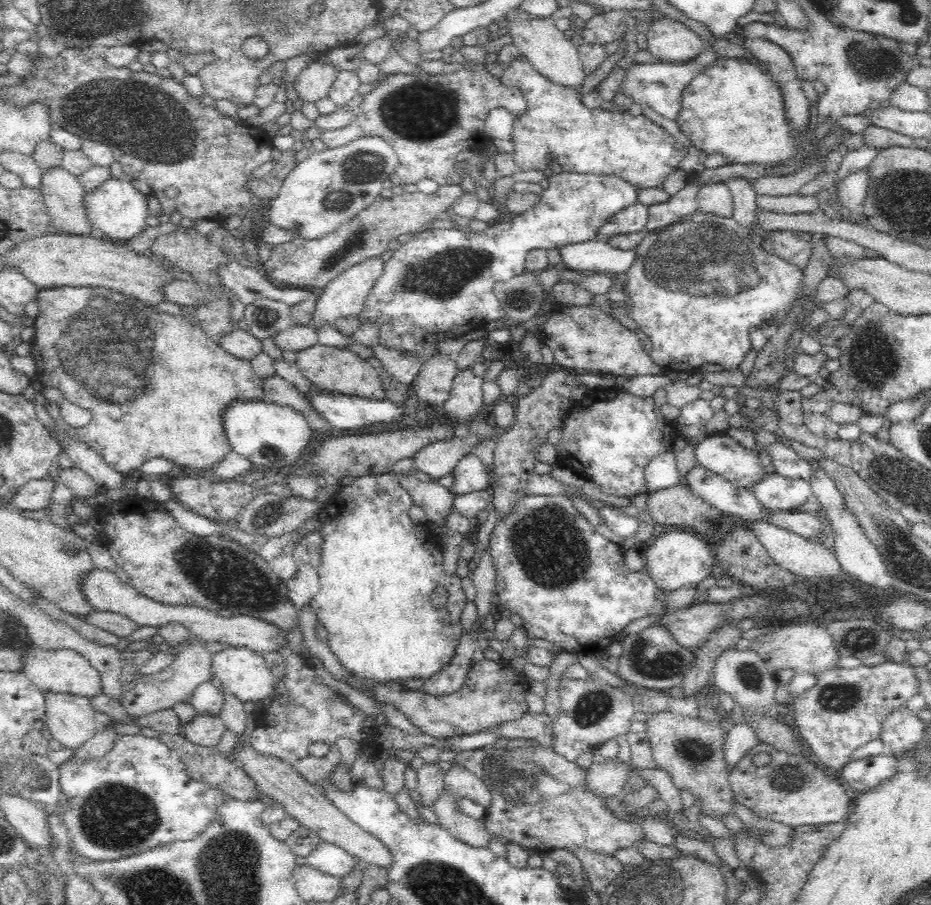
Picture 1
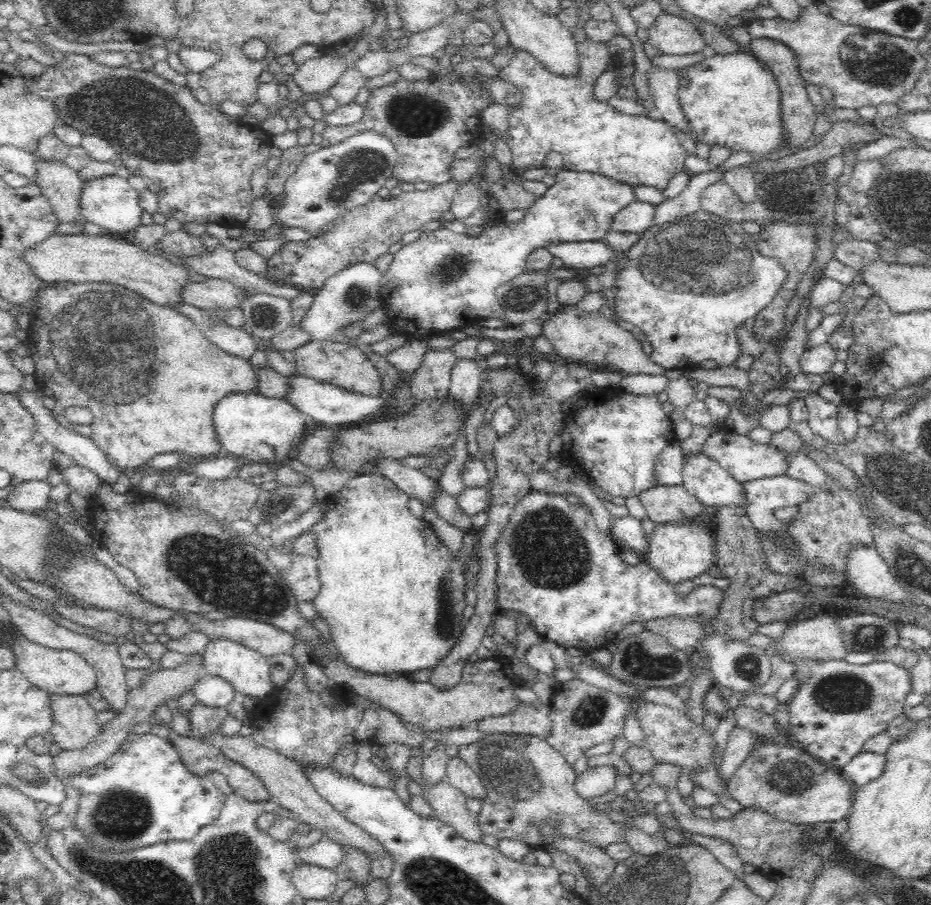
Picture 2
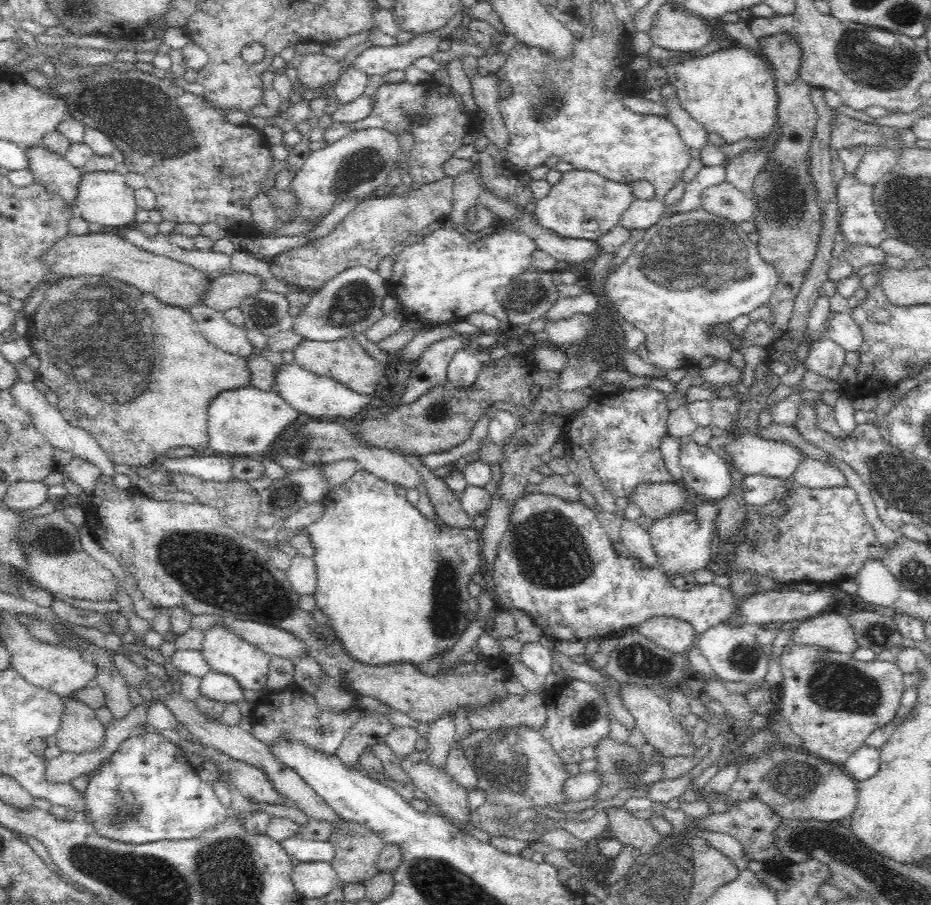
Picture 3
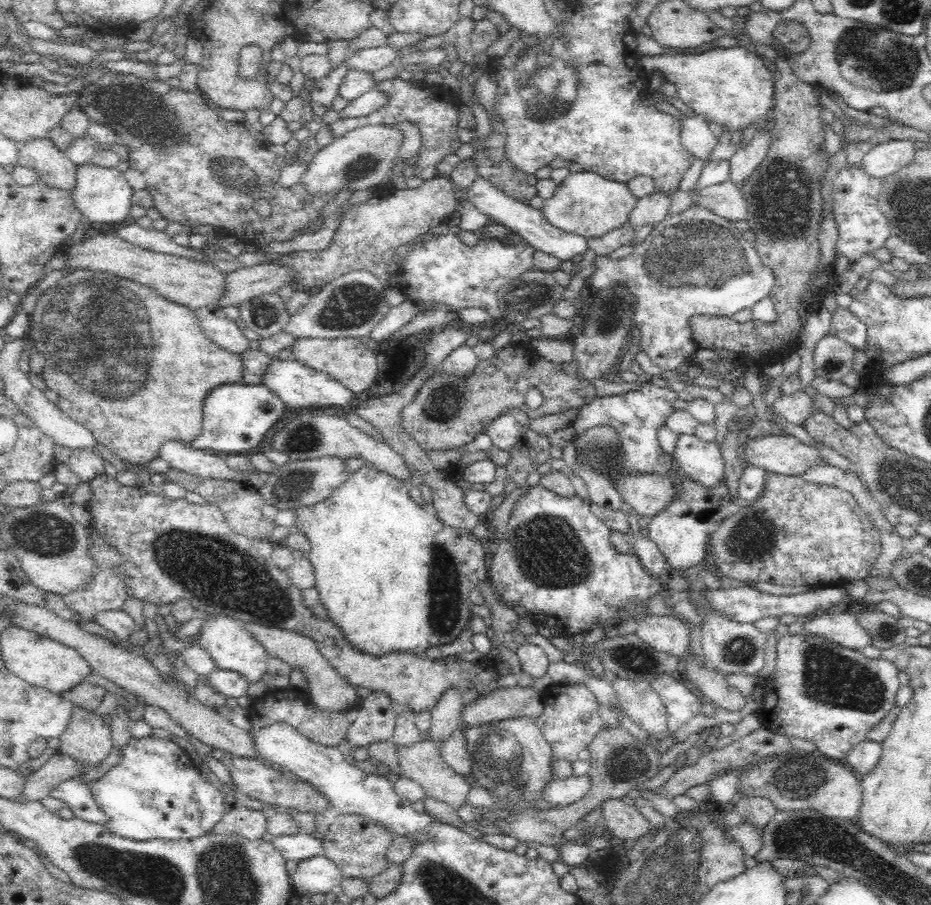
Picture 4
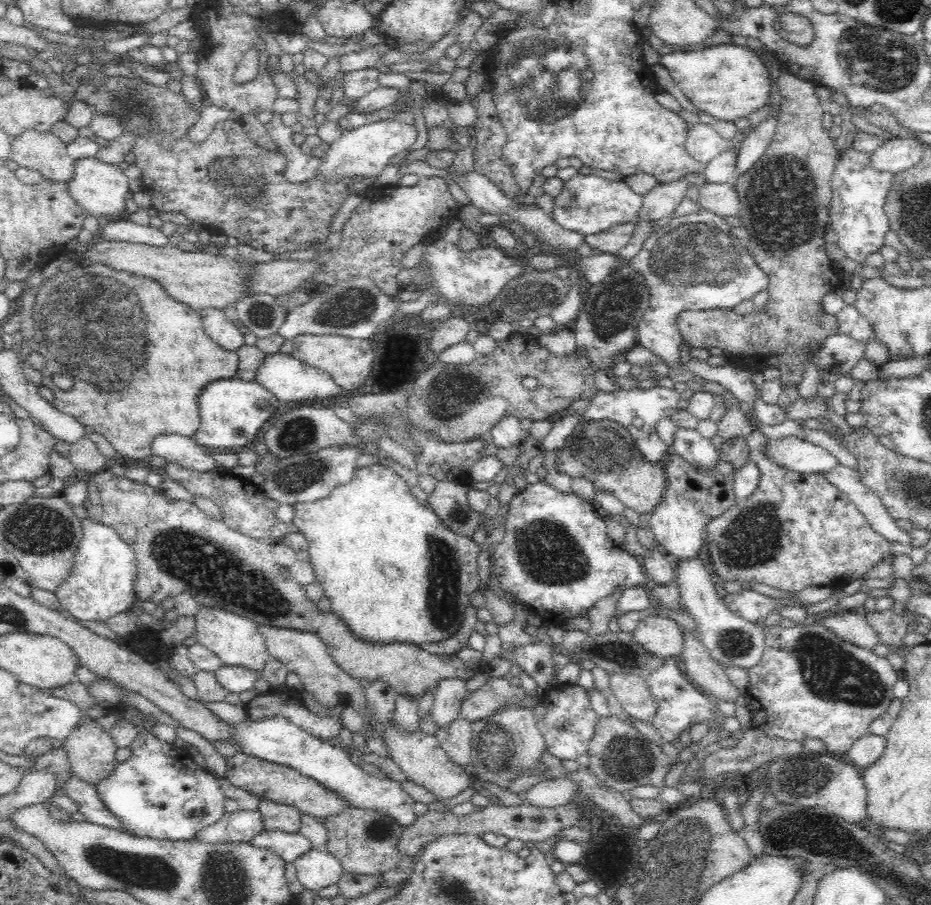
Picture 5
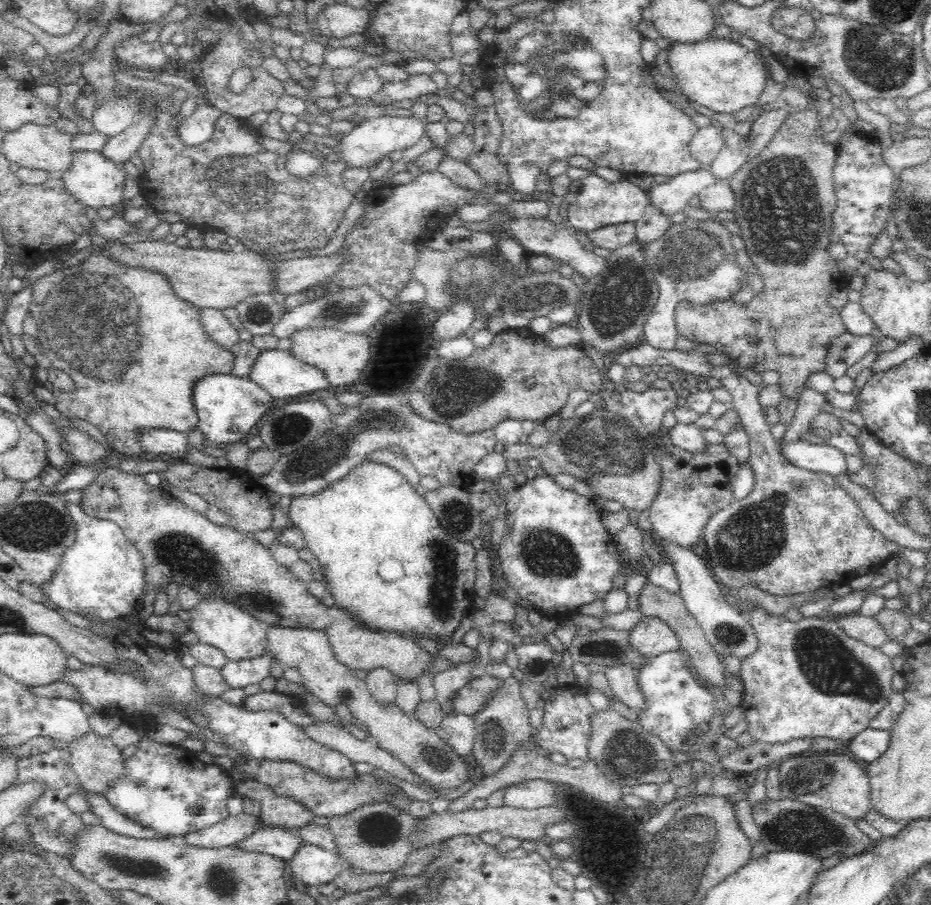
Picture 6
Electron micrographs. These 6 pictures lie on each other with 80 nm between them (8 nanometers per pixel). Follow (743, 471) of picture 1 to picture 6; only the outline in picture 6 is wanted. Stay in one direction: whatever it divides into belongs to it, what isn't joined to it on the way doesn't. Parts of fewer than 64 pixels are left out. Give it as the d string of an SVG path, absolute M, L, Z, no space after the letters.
M799 438L797 441L780 445L779 449L784 458L794 466L832 476L848 472L848 454L827 442Z

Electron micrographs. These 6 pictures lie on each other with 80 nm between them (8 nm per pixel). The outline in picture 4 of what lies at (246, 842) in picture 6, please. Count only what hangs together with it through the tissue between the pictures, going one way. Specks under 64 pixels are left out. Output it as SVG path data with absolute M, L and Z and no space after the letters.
M298 832L296 834L280 834L272 836L265 833L262 841L270 841L274 849L286 860L301 861L311 856L324 855L321 839L317 839L308 833Z

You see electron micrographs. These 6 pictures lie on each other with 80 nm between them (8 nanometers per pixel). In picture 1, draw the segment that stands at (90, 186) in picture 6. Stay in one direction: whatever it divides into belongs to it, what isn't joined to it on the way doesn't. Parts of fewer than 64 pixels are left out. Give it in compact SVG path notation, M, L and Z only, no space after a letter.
M111 177L84 196L84 210L92 227L103 232L104 238L116 242L128 242L145 227L144 220L148 213L146 207L147 196L133 188L133 186L120 178Z

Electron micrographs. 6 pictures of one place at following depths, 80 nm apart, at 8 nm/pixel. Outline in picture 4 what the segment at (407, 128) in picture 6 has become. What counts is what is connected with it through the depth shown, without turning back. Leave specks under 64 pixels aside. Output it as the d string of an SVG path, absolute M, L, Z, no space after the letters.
M382 124L365 125L350 130L335 140L326 148L322 148L308 166L304 178L299 185L311 194L340 193L348 189L352 191L372 190L392 170L398 161L399 151L405 140L405 134L396 127Z

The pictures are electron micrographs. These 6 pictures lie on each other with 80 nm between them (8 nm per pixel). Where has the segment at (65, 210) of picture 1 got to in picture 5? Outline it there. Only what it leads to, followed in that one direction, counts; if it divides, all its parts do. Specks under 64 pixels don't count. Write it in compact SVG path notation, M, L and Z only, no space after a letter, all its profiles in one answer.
M27 129L18 137L12 137L8 160L18 163L18 167L38 171L44 179L56 182L68 183L75 170L66 143L52 130L38 132Z

